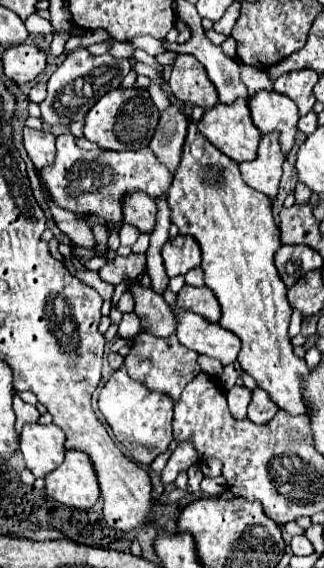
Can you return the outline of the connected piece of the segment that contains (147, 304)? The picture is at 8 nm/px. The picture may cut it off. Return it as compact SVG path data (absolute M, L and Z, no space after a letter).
M137 281L131 283L127 291L135 299L133 311L141 321L141 331L155 337L175 335L175 315L159 293L155 293L151 287L143 287Z

